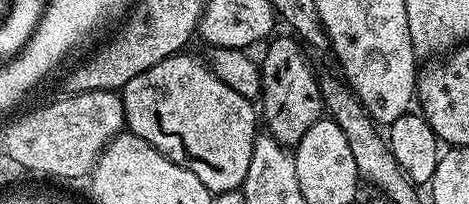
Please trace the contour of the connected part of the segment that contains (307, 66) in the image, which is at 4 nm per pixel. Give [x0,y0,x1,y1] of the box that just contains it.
[262,34,325,145]

